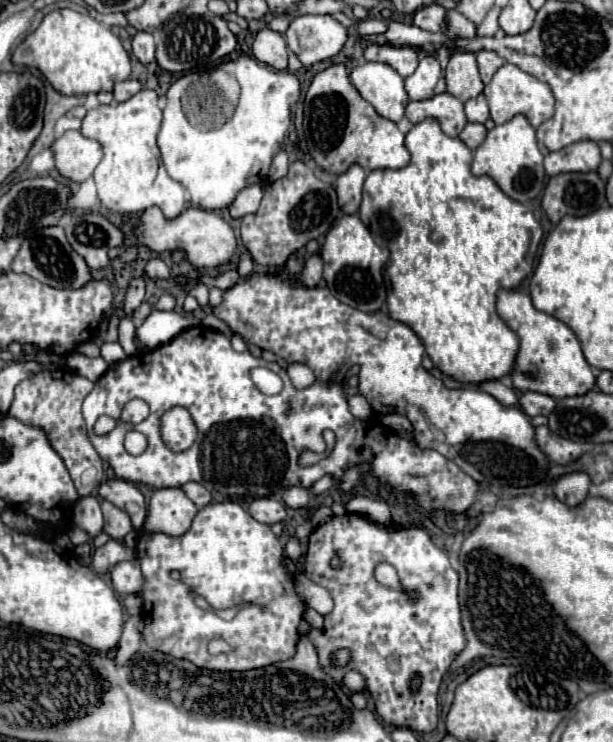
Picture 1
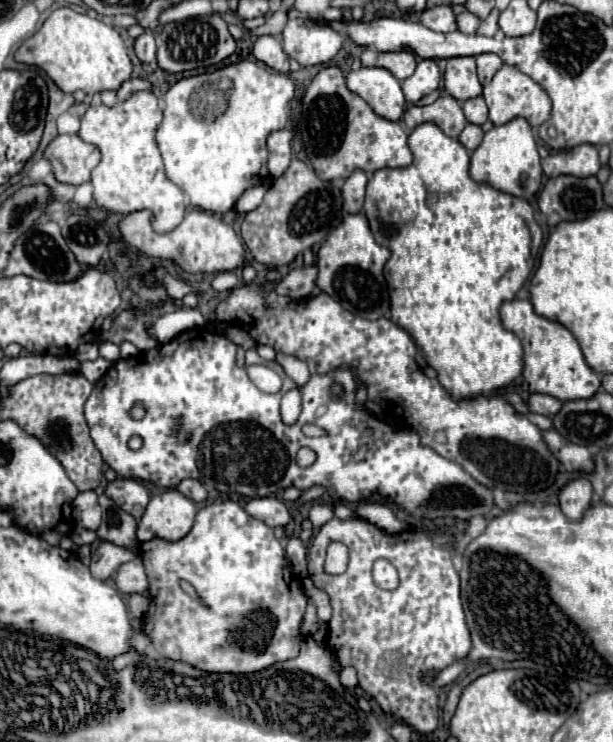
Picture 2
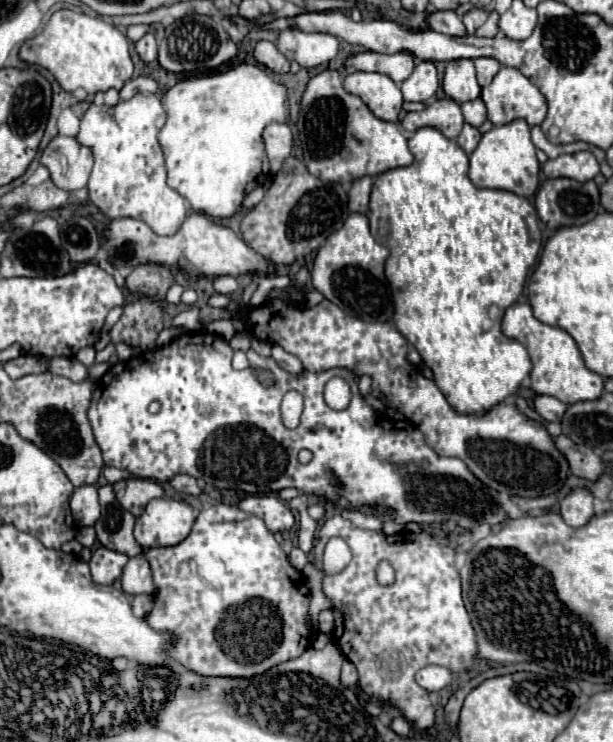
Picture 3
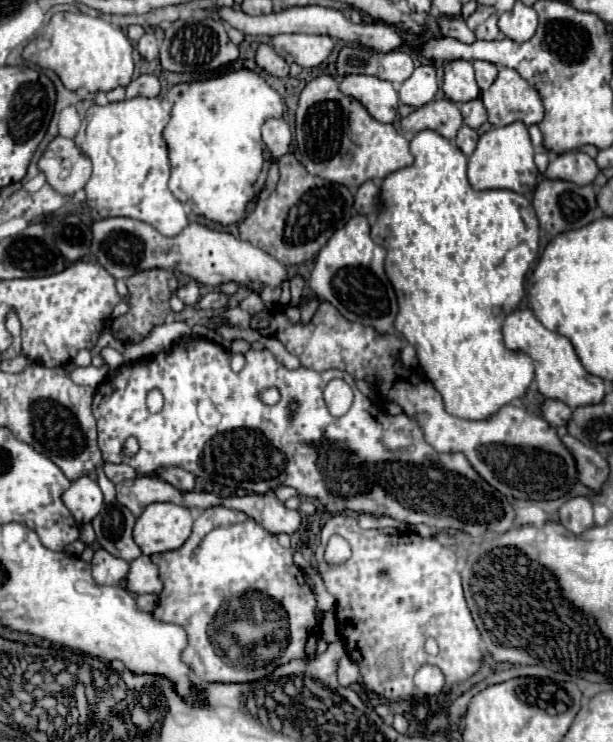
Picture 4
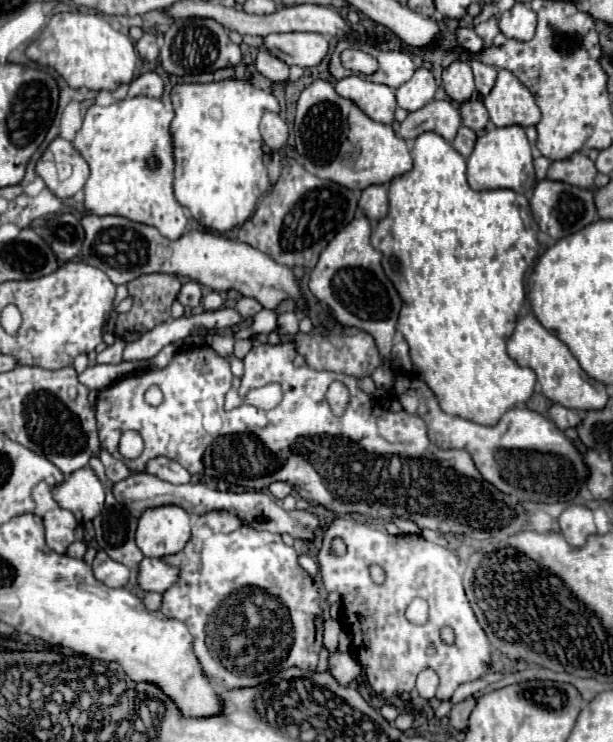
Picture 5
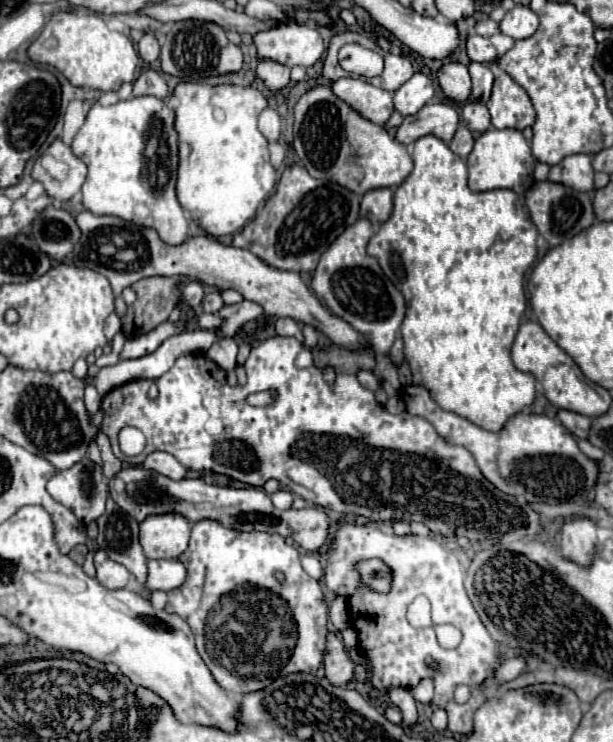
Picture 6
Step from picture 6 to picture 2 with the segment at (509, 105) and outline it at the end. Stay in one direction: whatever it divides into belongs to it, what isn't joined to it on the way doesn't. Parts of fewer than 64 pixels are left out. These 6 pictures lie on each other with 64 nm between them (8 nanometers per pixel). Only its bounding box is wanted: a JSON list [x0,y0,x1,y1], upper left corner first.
[484,66,552,128]

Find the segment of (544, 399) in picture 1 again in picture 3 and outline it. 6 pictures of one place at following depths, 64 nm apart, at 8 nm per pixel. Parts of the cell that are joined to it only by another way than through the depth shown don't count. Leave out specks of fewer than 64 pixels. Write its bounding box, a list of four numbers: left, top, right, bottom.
[534,396,568,422]

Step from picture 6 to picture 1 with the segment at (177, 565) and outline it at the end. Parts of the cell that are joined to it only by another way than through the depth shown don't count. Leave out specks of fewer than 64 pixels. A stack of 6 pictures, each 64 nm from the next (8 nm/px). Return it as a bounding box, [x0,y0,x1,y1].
[112,560,142,594]

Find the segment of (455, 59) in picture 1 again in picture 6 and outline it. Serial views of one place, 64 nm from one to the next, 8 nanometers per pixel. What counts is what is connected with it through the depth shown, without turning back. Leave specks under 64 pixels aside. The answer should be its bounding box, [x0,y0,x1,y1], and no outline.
[438,62,470,102]

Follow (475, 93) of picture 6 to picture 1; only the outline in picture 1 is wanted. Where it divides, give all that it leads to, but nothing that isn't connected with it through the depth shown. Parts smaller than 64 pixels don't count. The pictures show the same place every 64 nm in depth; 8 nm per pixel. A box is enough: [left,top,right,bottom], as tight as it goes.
[476,52,504,84]

